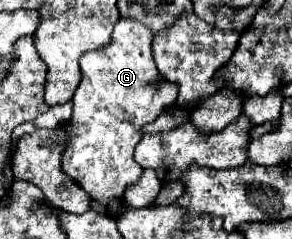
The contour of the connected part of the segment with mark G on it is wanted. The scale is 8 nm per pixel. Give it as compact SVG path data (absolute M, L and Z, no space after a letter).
M120 17L118 23L114 25L110 43L82 55L80 59L82 81L72 97L74 113L72 113L72 119L64 125L68 139L66 139L66 149L62 153L62 171L90 195L92 209L110 219L116 219L116 211L124 205L124 191L132 187L142 175L142 167L138 167L138 163L132 157L134 147L142 139L142 129L148 123L156 121L156 117L162 115L164 107L174 105L178 95L176 83L166 81L160 87L154 87L154 83L160 79L160 73L156 69L156 63L150 51L150 41L152 41L152 31L144 23L130 17Z

